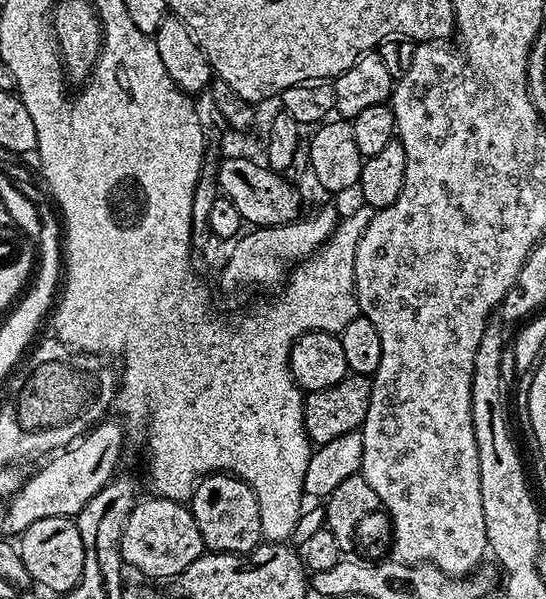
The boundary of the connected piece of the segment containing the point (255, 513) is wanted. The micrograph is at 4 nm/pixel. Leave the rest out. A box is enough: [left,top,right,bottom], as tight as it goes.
[191,472,263,556]

